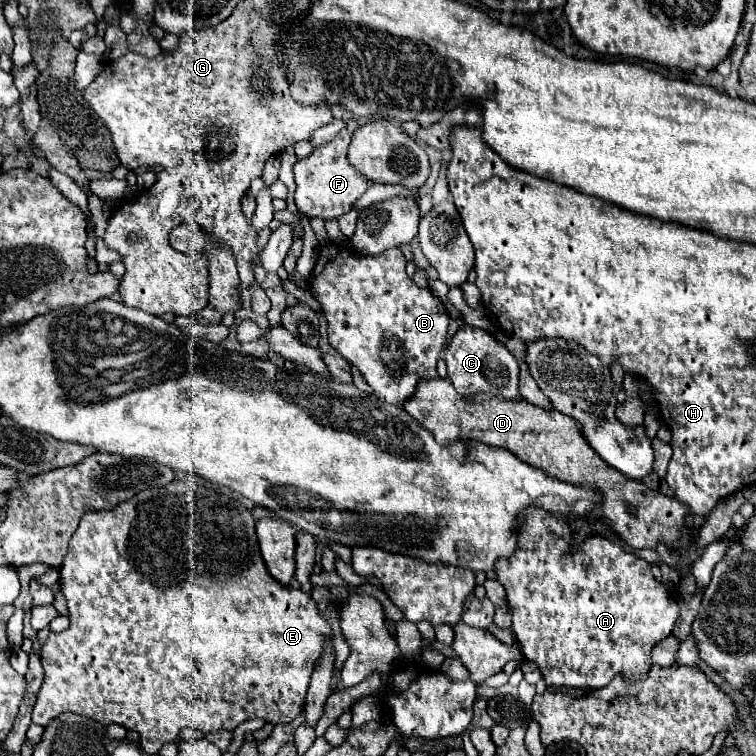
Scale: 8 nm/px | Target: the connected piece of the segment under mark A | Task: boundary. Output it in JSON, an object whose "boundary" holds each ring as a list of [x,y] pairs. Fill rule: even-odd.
{"boundary":[[[530,510],[530,514],[522,514],[522,518],[526,518],[526,530],[522,530],[522,538],[518,538],[516,552],[498,562],[496,574],[506,588],[512,610],[512,630],[524,660],[538,666],[548,688],[590,692],[604,688],[616,676],[622,676],[628,684],[644,680],[652,668],[652,648],[672,634],[680,618],[678,600],[670,594],[666,582],[658,582],[652,576],[648,562],[606,538],[588,538],[570,552],[572,532],[568,532],[558,518],[550,518],[540,510]]]}

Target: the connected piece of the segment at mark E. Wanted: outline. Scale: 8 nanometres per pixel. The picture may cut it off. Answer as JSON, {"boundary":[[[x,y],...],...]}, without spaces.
{"boundary":[[[184,478],[180,482],[170,482],[160,488],[142,490],[138,498],[132,498],[130,502],[124,502],[114,510],[84,514],[80,518],[78,530],[70,538],[68,554],[60,568],[60,584],[70,610],[70,628],[60,634],[50,632],[46,644],[42,646],[40,662],[46,674],[38,692],[38,700],[34,704],[32,722],[46,726],[52,718],[70,710],[94,718],[102,724],[120,724],[126,730],[136,730],[140,734],[140,746],[148,754],[158,754],[164,744],[174,742],[182,728],[194,728],[208,734],[220,730],[234,730],[238,724],[252,718],[264,718],[274,724],[292,722],[306,704],[310,678],[316,670],[318,660],[326,652],[324,646],[328,644],[332,648],[334,634],[330,624],[318,612],[318,606],[310,594],[290,584],[278,584],[270,576],[260,556],[254,524],[256,520],[244,500],[240,500],[226,488],[210,486],[200,478]]]}

